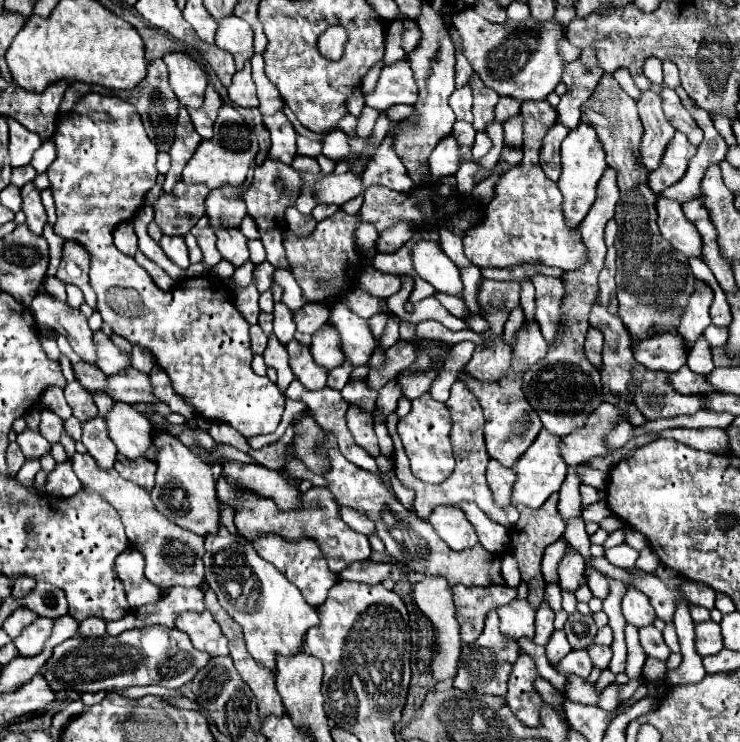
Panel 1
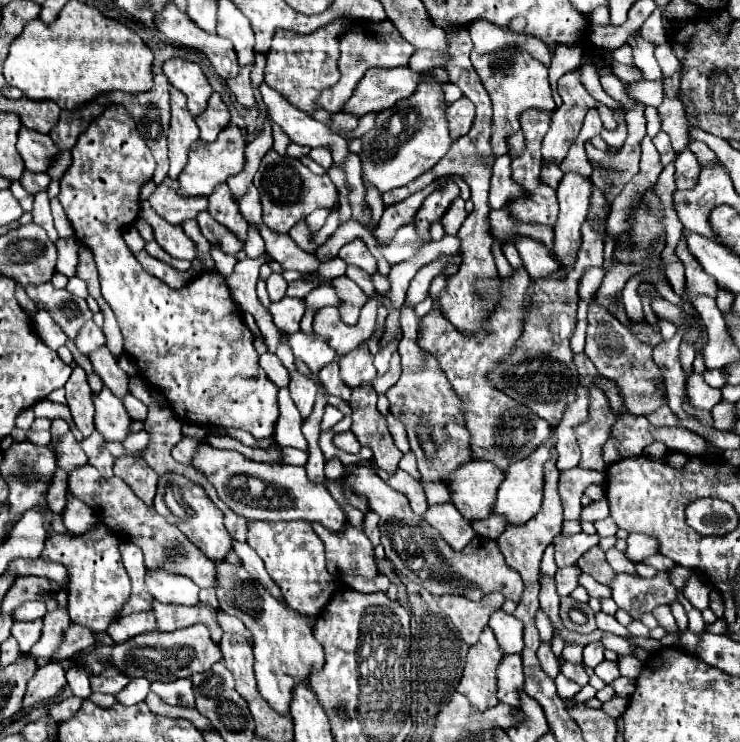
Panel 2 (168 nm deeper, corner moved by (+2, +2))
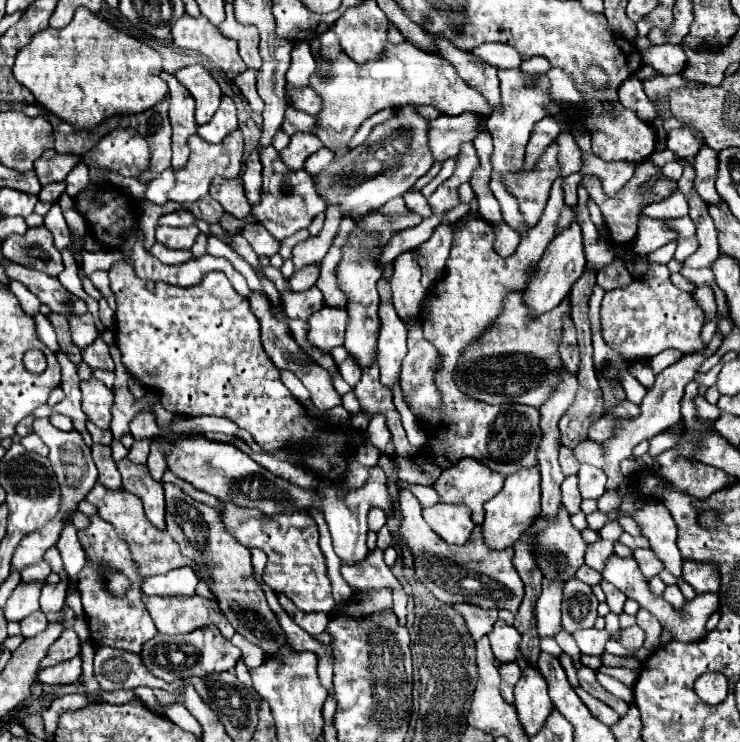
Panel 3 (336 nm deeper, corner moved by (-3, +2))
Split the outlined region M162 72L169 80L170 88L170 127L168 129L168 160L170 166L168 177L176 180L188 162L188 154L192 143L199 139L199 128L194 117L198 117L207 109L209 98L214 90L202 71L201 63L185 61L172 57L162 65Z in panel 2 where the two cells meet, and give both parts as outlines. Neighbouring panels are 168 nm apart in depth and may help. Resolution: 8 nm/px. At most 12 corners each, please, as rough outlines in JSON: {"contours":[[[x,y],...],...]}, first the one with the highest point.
{"contours":[[[172,57],[162,65],[170,86],[186,96],[193,118],[214,90],[199,61]],[[170,86],[168,177],[188,162],[199,128],[186,96]]]}

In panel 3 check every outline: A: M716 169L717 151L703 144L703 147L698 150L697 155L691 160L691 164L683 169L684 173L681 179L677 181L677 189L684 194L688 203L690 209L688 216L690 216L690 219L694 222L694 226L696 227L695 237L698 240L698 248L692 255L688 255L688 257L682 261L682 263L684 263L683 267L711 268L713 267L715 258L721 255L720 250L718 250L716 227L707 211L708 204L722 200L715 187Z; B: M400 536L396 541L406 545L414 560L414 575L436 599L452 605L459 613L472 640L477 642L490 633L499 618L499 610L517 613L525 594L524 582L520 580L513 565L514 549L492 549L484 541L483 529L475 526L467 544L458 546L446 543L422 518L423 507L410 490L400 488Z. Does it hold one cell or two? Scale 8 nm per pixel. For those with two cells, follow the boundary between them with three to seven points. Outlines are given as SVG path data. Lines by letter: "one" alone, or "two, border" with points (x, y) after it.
A: two, border (691, 164), (694, 172), (693, 189), (707, 204)
B: two, border (451, 604), (470, 602), (484, 608), (492, 607), (498, 610)

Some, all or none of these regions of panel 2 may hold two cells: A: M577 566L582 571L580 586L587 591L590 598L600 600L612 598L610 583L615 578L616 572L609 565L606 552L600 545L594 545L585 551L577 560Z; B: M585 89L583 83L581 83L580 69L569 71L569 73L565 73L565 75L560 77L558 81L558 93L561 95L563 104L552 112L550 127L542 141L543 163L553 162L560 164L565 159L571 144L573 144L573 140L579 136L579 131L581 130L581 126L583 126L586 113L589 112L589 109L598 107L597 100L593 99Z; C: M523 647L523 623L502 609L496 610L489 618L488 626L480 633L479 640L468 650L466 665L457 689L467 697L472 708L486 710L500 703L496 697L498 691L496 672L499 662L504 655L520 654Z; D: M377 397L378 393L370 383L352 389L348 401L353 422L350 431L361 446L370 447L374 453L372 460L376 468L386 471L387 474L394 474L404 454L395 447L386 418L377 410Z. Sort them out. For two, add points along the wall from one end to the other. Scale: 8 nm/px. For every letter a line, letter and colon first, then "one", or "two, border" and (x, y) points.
A: two, border (582, 572), (587, 572), (609, 586)
B: one
C: two, border (488, 625), (499, 649), (504, 654)
D: one

